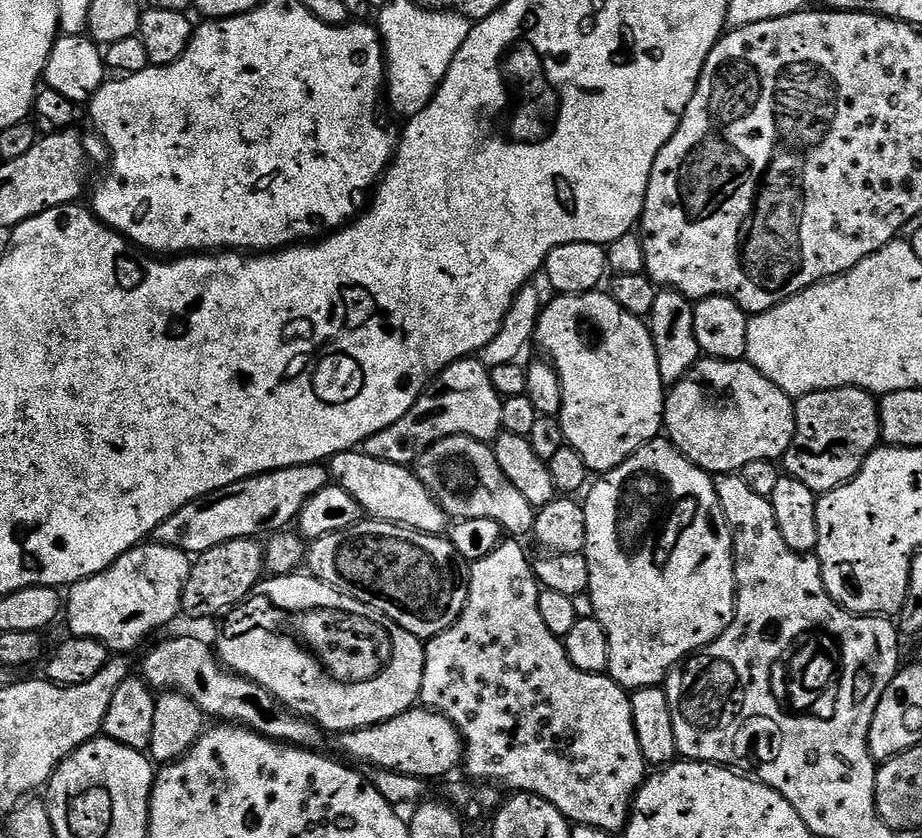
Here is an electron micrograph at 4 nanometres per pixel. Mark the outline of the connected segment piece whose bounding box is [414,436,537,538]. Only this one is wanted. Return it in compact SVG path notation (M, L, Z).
M469 436L442 438L430 445L416 459L414 471L422 486L426 486L426 490L438 502L438 506L442 506L442 510L453 521L490 518L493 522L498 522L498 526L502 526L505 533L512 538L524 538L520 536L526 535L527 532L529 535L535 529L537 509L532 508L530 502L526 502L526 497L511 484L510 478L502 474L502 466L498 466L495 451L485 441L475 440Z

